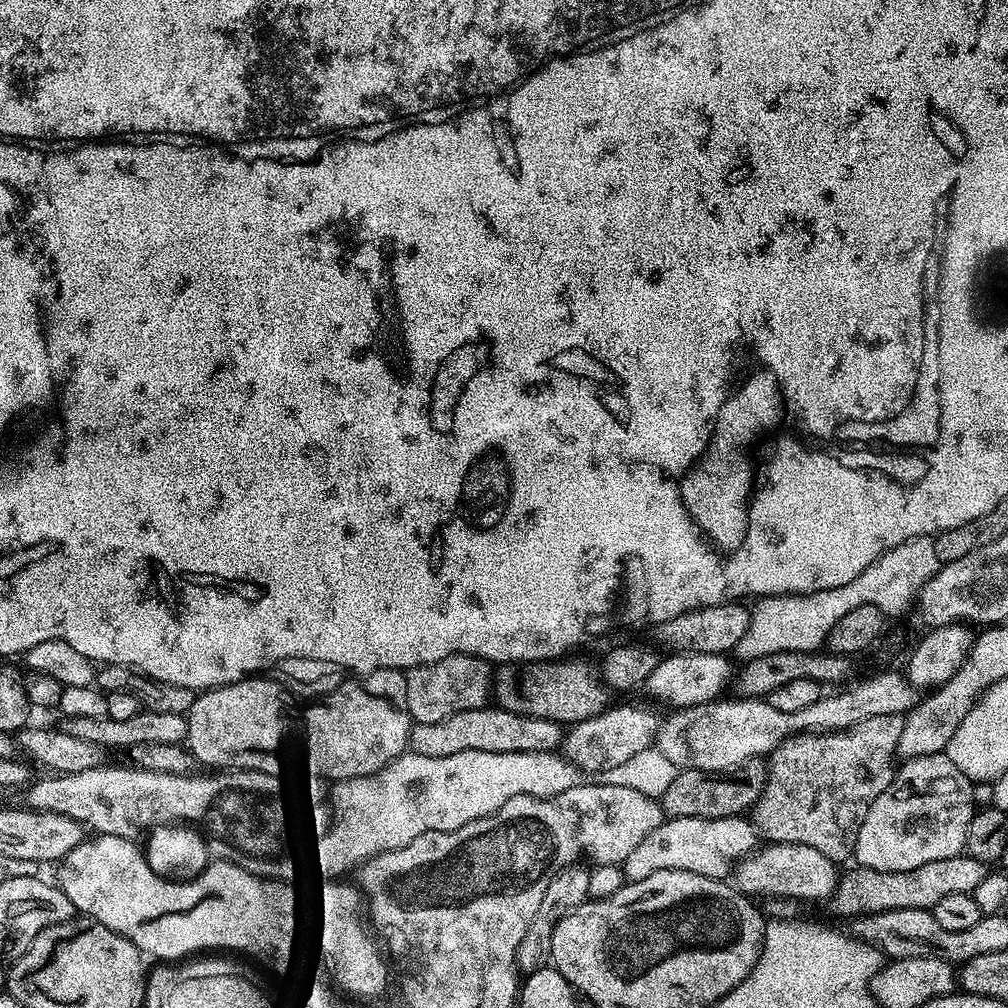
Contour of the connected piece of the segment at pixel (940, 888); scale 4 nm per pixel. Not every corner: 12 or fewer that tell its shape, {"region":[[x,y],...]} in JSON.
{"region":[[967,854],[905,872],[859,866],[834,893],[847,918],[931,910],[986,874]]}

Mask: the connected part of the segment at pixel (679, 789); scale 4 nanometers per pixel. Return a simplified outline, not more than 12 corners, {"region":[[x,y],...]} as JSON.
{"region":[[755,756],[727,772],[677,771],[670,818],[744,816],[768,782]]}

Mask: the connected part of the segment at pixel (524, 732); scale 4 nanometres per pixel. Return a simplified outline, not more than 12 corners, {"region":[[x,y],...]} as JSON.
{"region":[[499,706],[415,723],[426,758],[556,752],[565,729]]}

